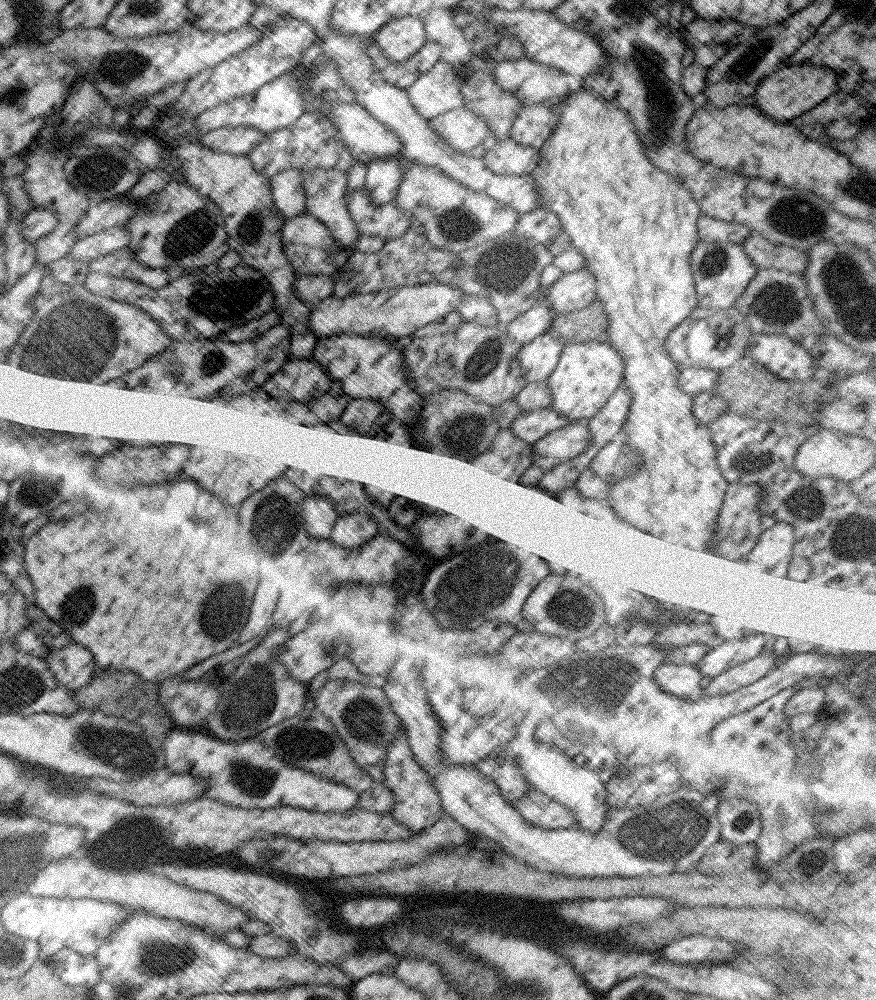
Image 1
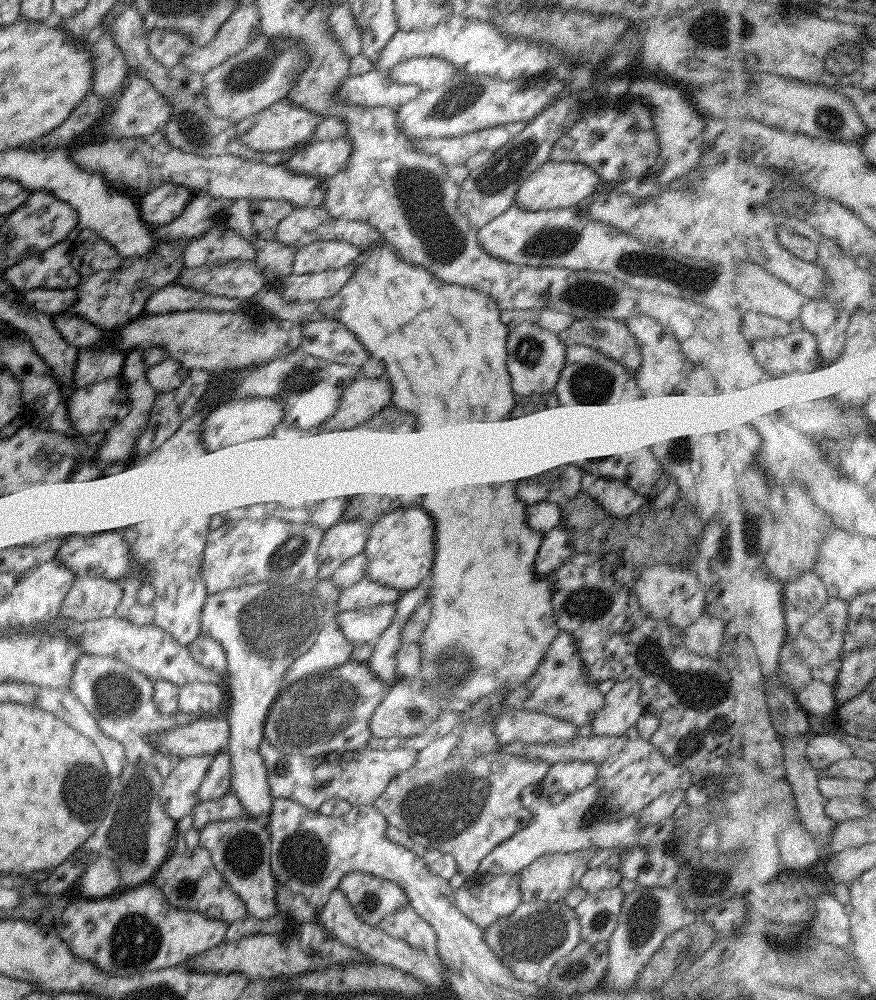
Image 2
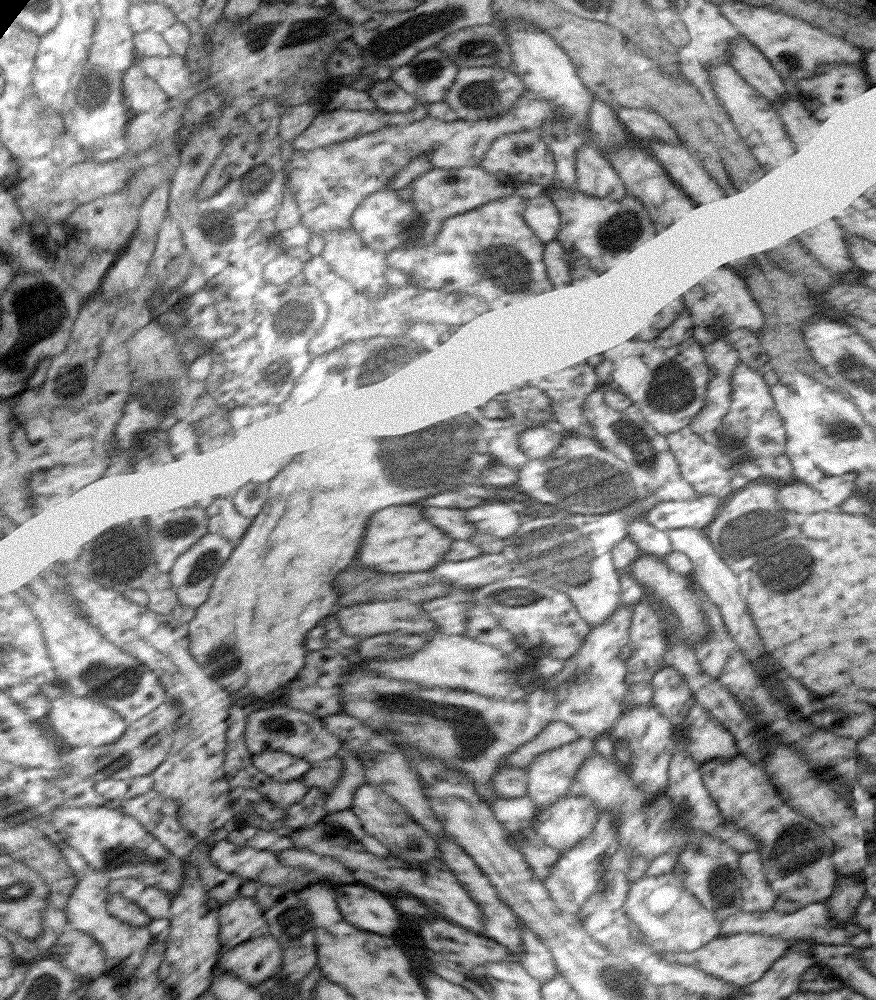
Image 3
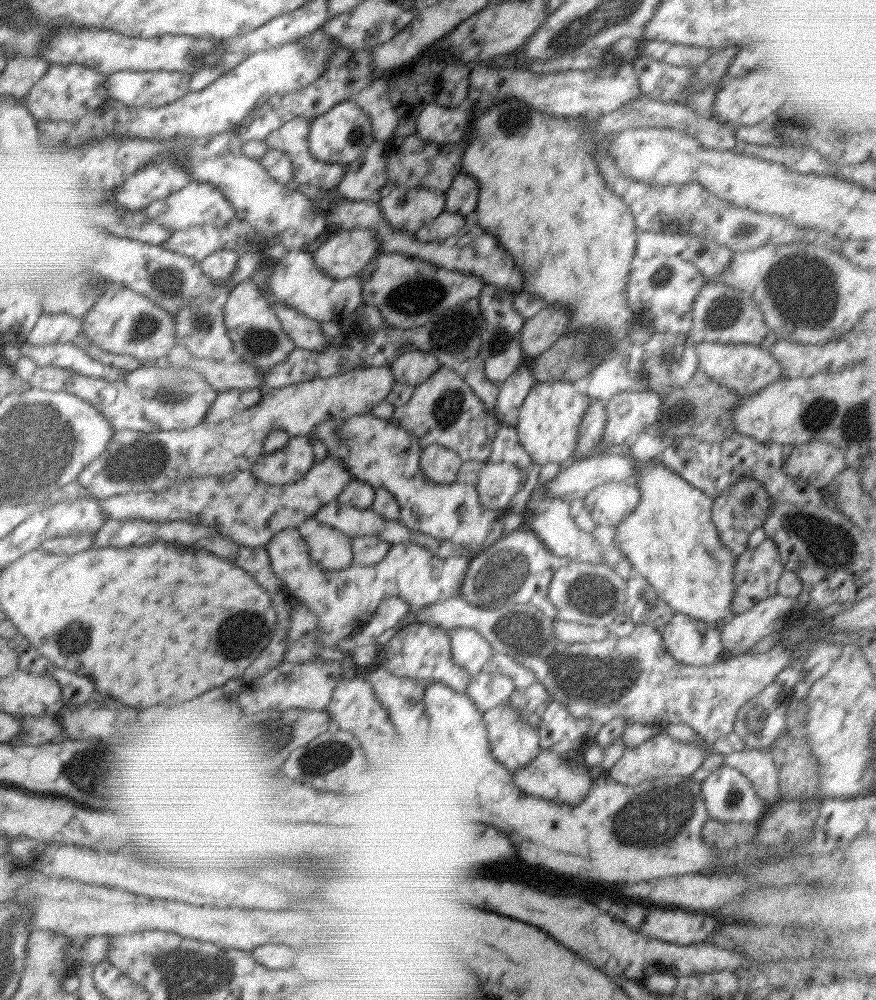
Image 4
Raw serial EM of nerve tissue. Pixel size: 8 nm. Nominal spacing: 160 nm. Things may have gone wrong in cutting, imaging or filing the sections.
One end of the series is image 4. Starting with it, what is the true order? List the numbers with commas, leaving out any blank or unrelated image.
4, 1, 2, 3

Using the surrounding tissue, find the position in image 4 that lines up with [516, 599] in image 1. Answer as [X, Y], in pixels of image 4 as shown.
[533, 589]

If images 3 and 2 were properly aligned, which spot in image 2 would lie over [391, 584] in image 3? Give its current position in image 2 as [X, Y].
[375, 506]

